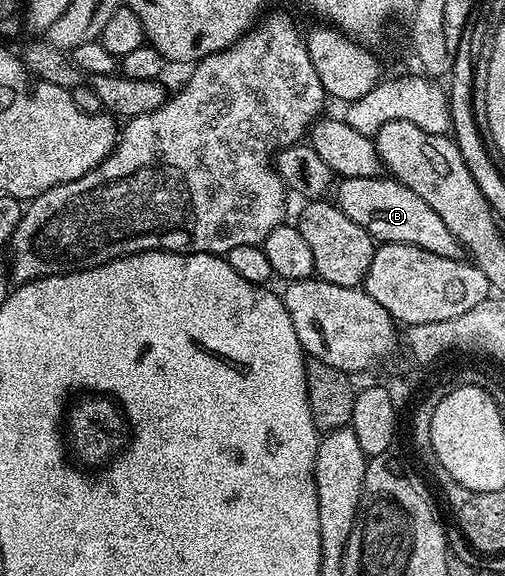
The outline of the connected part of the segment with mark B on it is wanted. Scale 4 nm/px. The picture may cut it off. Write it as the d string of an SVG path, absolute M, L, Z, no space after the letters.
M381 174L374 178L343 178L335 185L334 203L336 207L350 218L350 222L358 222L362 230L372 235L373 241L380 244L409 244L422 250L430 250L430 254L438 254L440 258L461 259L462 245L458 238L442 222L442 218L423 198L418 198L410 186Z

